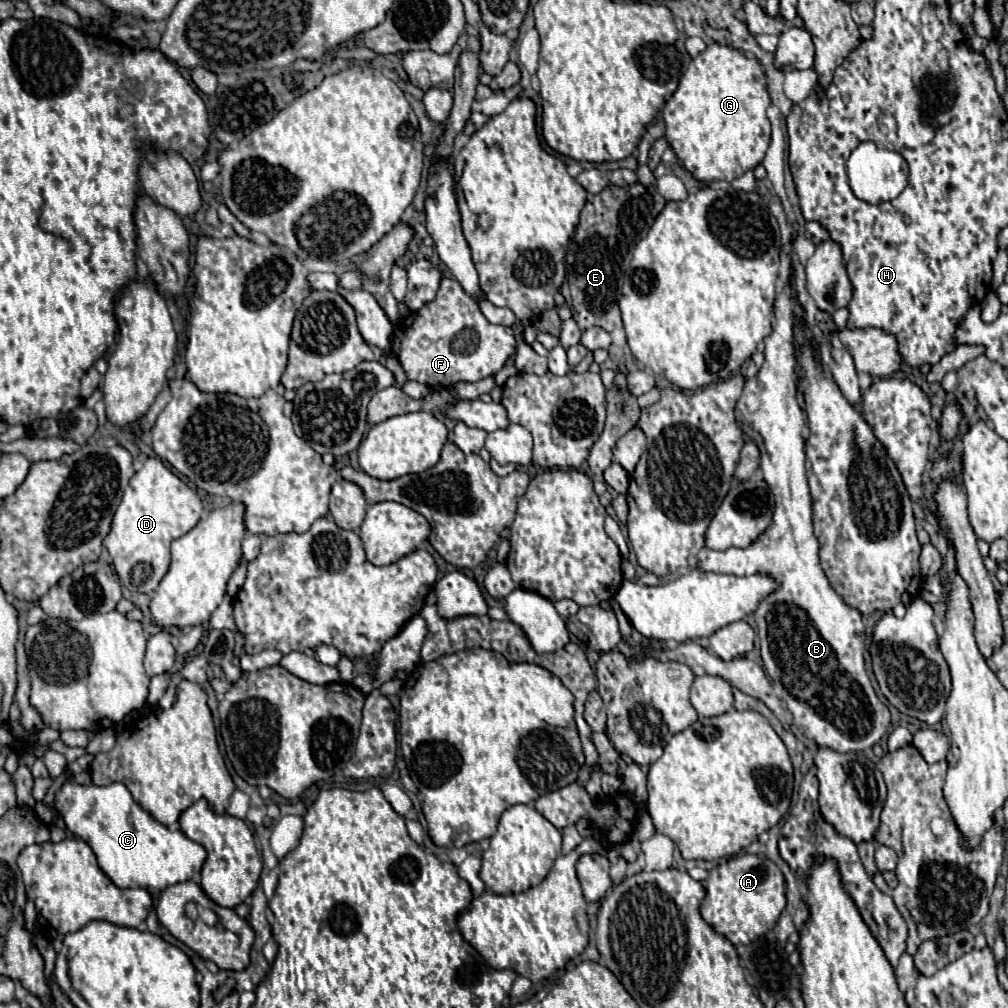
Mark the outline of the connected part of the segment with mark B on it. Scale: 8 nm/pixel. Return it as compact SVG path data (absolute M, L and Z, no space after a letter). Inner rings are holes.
M793 281L785 285L785 291L775 301L775 327L765 343L765 363L753 379L745 381L743 395L737 401L735 417L741 431L755 439L761 449L761 471L775 495L775 513L773 519L749 547L739 549L731 547L727 551L715 551L703 547L699 551L699 567L703 571L715 573L731 573L731 575L769 575L779 585L769 597L765 597L755 609L753 617L757 623L757 633L761 639L761 657L767 675L773 681L775 695L785 703L785 707L793 715L793 725L817 745L831 747L839 753L847 751L863 751L879 743L879 739L887 733L891 723L891 713L887 705L877 697L871 679L865 669L865 625L861 621L861 613L843 603L843 599L829 585L821 565L819 565L819 547L813 535L813 505L811 493L807 485L807 469L805 469L805 439L801 435L805 427L805 415L797 403L797 373L795 373L795 357L793 357L793 325L795 317L803 315L803 307L797 301Z

